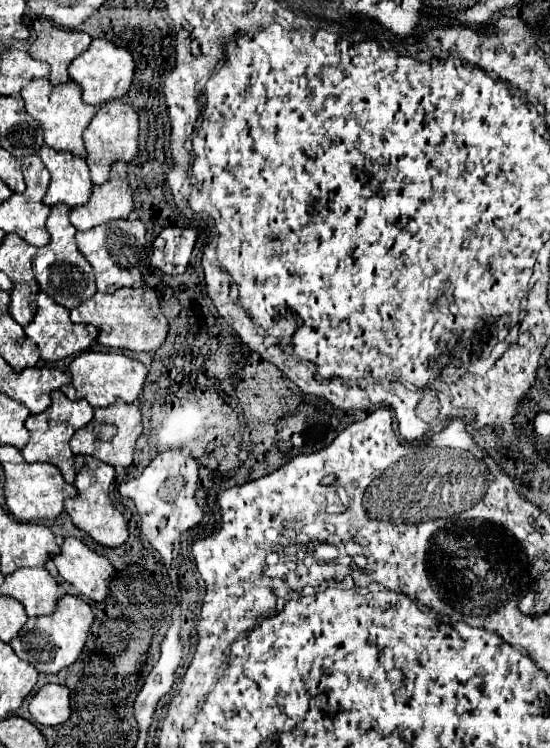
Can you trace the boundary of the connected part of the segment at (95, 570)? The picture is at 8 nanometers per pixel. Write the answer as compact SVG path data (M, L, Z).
M66 538L62 552L52 558L60 576L72 584L82 596L102 602L106 598L112 564L106 556L90 550L78 538Z

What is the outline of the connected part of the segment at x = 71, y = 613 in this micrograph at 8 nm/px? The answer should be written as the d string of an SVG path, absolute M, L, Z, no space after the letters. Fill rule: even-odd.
M64 596L58 602L58 610L52 616L28 618L26 626L22 628L22 634L18 638L14 638L14 642L10 642L10 646L22 660L30 662L38 672L58 674L60 670L74 664L76 658L82 654L92 620L94 620L94 614L82 598Z

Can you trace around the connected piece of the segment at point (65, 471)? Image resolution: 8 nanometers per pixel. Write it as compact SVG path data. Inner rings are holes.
M56 390L52 394L50 408L46 408L42 414L32 414L26 420L26 428L30 432L30 442L22 448L26 462L50 462L60 468L60 472L68 484L74 484L76 468L74 468L74 454L72 454L68 442L76 430L80 430L82 426L86 426L86 422L92 420L92 414L94 414L94 408L86 400L72 402L60 390Z

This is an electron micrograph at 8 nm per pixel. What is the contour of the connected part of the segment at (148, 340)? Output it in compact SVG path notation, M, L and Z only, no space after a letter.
M148 286L122 288L114 294L96 292L90 300L70 312L76 324L94 324L98 328L98 342L106 348L132 350L132 352L154 352L158 350L168 334L168 320L160 310L158 294Z

